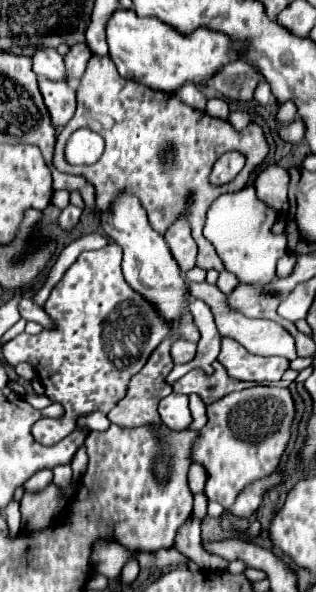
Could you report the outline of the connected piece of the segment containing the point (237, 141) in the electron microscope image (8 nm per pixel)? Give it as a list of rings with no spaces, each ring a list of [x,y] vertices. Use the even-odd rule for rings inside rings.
[[[108,56],[90,58],[76,92],[76,100],[78,108],[74,118],[58,134],[54,166],[60,172],[78,174],[94,186],[98,212],[108,210],[116,192],[130,190],[140,198],[152,228],[162,236],[184,212],[192,228],[192,238],[198,244],[200,260],[196,260],[196,266],[204,270],[216,268],[220,272],[224,268],[222,260],[218,258],[214,246],[202,236],[206,210],[216,196],[244,188],[250,172],[264,162],[270,150],[264,138],[264,130],[258,124],[250,124],[244,128],[244,132],[238,132],[230,122],[210,118],[200,110],[192,110],[190,106],[176,100],[174,94],[156,92],[144,84],[136,84],[134,80],[124,80]],[[86,126],[106,140],[106,150],[92,166],[68,164],[64,158],[66,142],[72,132]],[[230,150],[244,154],[246,166],[236,176],[236,180],[216,188],[208,184],[208,172],[212,170],[216,158]]]

